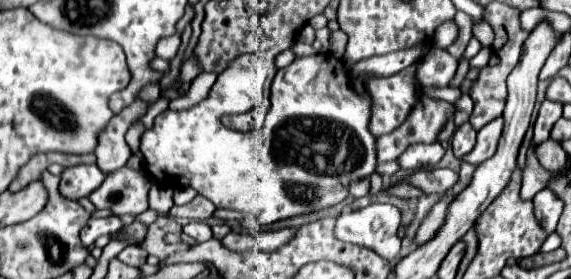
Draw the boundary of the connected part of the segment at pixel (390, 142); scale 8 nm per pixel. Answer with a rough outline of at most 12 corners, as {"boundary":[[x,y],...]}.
{"boundary":[[421,96],[397,130],[377,138],[377,160],[435,142],[453,104]]}

